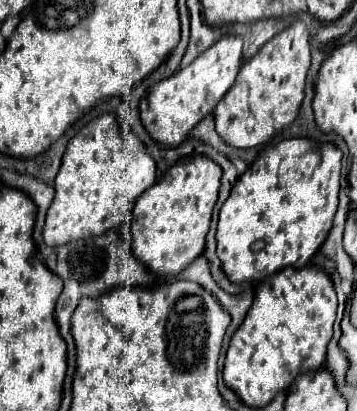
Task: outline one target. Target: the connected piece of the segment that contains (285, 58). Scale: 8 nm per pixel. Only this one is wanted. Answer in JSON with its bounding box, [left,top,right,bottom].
[216,21,308,149]

